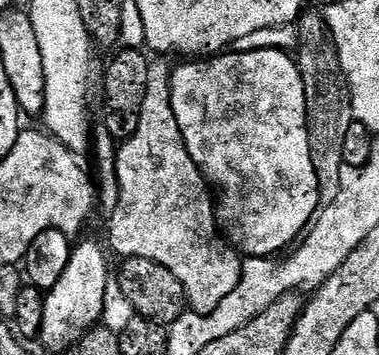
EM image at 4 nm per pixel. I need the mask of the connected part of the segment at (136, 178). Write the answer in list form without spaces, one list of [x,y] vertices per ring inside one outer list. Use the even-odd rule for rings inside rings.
[[[156,66],[152,70],[137,133],[118,144],[113,179],[119,182],[119,200],[111,215],[110,250],[115,250],[119,257],[145,257],[157,261],[157,265],[165,265],[165,269],[181,281],[190,310],[196,315],[208,315],[229,297],[229,293],[233,293],[233,289],[237,289],[239,278],[243,276],[244,260],[221,234],[219,224],[215,222],[212,188],[193,157],[189,157],[189,149],[181,137],[171,104],[171,72],[170,66]]]

